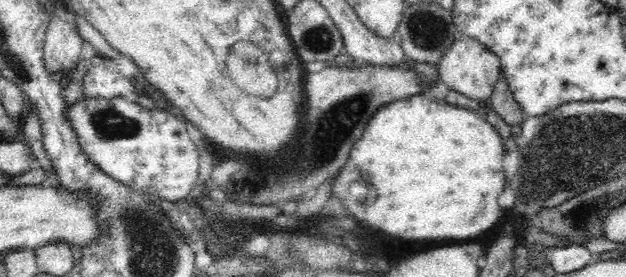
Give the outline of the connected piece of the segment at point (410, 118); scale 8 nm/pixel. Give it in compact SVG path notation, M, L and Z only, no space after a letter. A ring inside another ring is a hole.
M422 96L380 108L357 138L357 145L353 145L345 167L331 187L331 197L339 199L347 215L393 237L441 241L479 237L503 217L497 197L505 187L503 155L506 148L499 132L480 117L478 111ZM359 181L369 181L369 191L349 191L351 185Z

